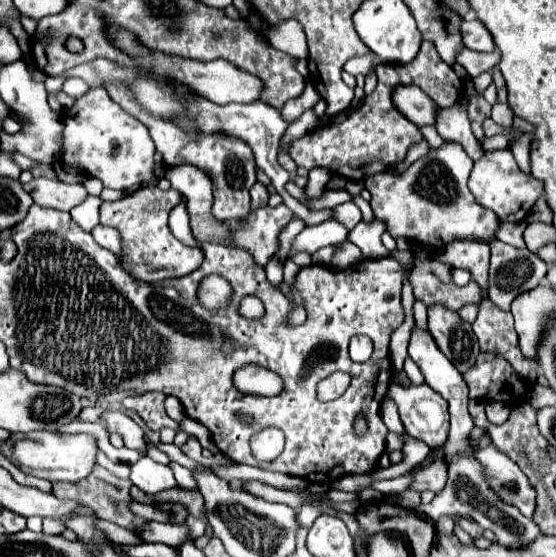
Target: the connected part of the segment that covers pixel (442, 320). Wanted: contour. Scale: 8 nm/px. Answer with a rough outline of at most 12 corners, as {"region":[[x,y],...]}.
{"region":[[443,304],[427,308],[429,332],[463,374],[479,356],[469,322]]}

